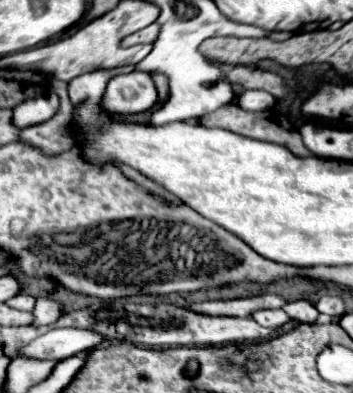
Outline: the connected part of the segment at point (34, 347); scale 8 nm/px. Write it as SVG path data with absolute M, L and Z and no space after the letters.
M54 328L46 334L38 336L30 342L30 346L24 346L18 350L20 358L36 358L36 360L58 360L68 358L86 350L96 348L102 344L104 338L96 332L82 330L82 328Z

